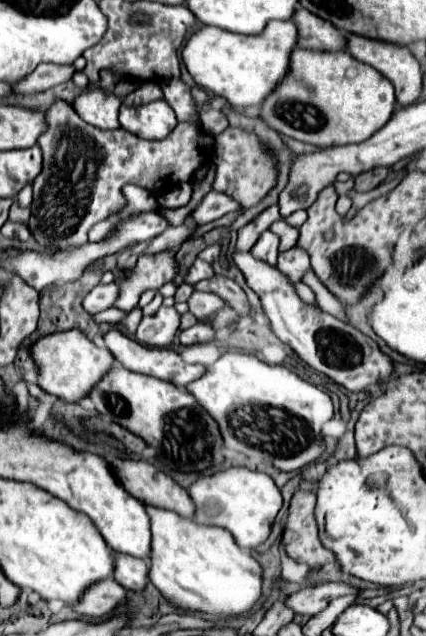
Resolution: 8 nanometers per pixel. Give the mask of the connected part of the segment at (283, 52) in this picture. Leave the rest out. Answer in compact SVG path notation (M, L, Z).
M271 21L259 35L239 35L203 25L185 43L181 59L195 83L213 95L225 97L233 107L261 105L289 69L289 55L297 31L293 21Z

